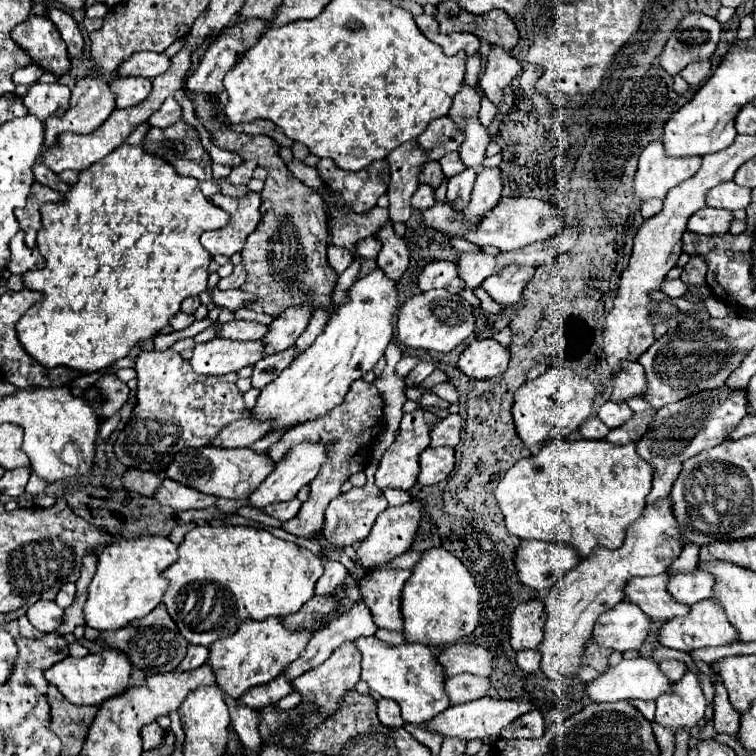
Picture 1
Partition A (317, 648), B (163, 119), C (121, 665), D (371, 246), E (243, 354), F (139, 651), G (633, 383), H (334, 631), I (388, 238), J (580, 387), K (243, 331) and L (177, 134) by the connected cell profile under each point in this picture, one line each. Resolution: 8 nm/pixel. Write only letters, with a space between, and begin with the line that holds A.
A H
B
C
D
E
F
G
I
J
K
L

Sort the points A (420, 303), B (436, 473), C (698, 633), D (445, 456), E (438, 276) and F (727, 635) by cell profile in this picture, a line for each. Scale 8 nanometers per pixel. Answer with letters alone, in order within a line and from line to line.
A
B D
C F
E

